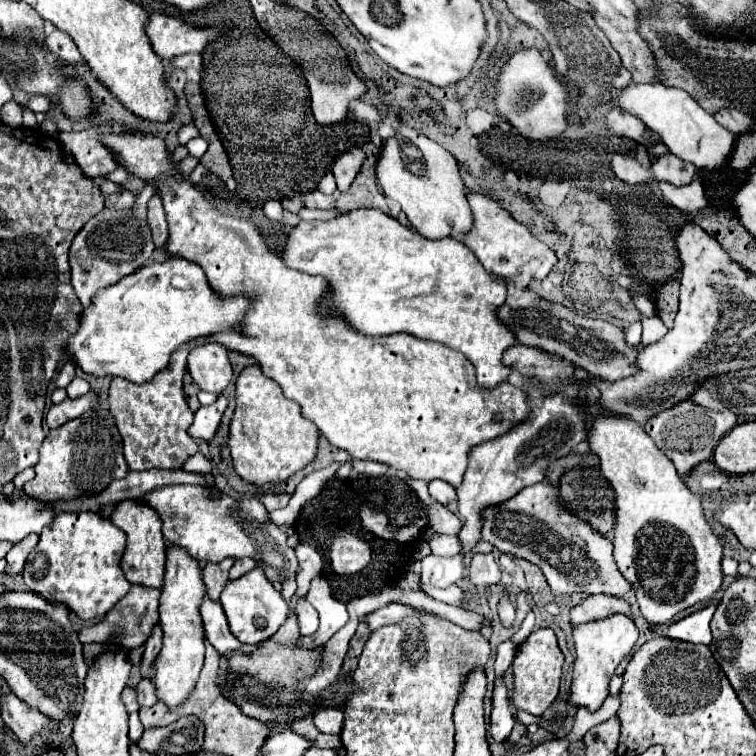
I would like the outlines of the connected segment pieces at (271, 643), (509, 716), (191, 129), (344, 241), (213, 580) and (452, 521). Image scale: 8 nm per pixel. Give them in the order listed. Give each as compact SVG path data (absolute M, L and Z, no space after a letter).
M295 610L289 612L287 622L273 634L269 640L263 640L253 652L229 652L227 656L227 676L233 680L241 676L249 676L251 680L257 680L259 684L281 684L285 688L303 684L303 680L309 680L315 676L315 672L321 668L321 658L323 658L323 648L305 648L301 644L301 632L297 628L297 614Z
M505 696L495 698L493 712L491 712L491 736L493 736L493 740L495 742L507 740L513 724L515 724L515 716L513 716L511 702Z
M181 124L179 132L177 132L177 138L179 138L179 144L187 144L191 138L195 138L199 132L193 124Z
M349 210L325 222L299 222L293 226L279 250L279 258L289 268L327 280L327 292L317 302L321 316L323 310L337 314L361 336L391 336L405 332L459 350L477 368L477 382L485 388L495 388L509 376L509 368L501 364L501 354L515 338L495 314L505 302L505 284L485 272L477 256L473 256L463 242L455 238L429 240L381 210Z
M227 558L223 562L207 562L205 564L205 586L211 584L211 586L225 586L227 584L227 576L229 576L229 570L233 566L233 558Z
M407 478L407 482L417 492L419 500L425 504L425 508L429 512L429 524L437 534L457 534L461 530L463 522L453 512L449 512L443 504L439 504L437 500L433 500L429 496L425 482L417 482L417 480L409 480L409 478Z

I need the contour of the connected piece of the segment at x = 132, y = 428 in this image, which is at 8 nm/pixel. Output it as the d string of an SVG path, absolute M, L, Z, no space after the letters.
M183 346L177 350L171 358L171 366L161 370L151 382L147 384L133 384L125 378L113 378L109 388L109 406L111 414L115 418L115 424L119 428L119 434L123 438L123 454L129 464L129 470L153 470L153 468L165 468L165 470L177 470L183 468L183 464L197 452L197 442L187 436L187 428L193 422L193 412L185 402L183 396L183 377L187 370L187 356L193 346Z

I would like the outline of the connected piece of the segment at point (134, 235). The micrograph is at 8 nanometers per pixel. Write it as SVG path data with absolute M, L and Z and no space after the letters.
M149 182L139 192L133 210L127 212L117 212L109 208L101 210L75 236L69 250L71 284L83 308L89 308L89 300L93 300L97 290L113 286L117 280L133 274L137 268L149 262L155 246L151 242L151 228L147 226L147 202L155 194L156 186L155 182Z

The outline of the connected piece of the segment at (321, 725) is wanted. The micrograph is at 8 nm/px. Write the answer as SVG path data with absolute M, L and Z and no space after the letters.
M321 708L321 712L315 712L313 720L323 734L339 734L343 726L343 712L335 712L335 708Z

